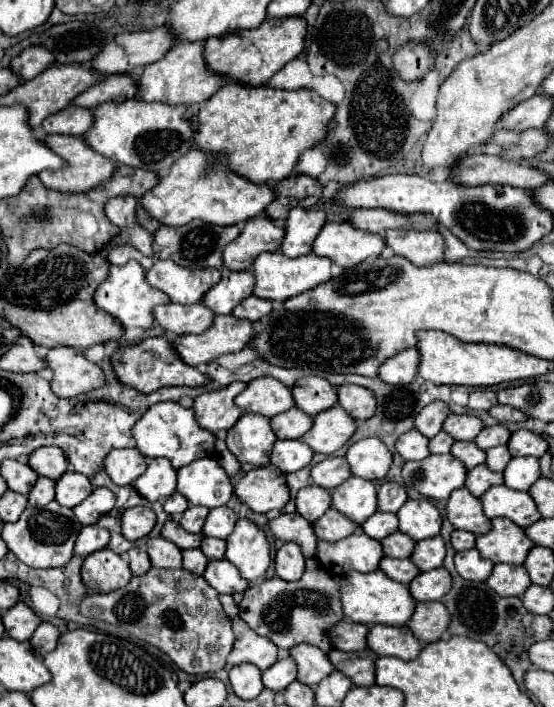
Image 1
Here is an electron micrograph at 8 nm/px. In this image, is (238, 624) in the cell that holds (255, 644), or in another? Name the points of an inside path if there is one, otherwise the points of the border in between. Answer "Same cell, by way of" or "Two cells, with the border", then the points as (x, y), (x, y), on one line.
Same cell, by way of (247, 634)

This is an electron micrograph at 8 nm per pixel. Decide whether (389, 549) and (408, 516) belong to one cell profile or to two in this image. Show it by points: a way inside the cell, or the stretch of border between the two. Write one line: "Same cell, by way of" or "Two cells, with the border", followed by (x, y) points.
Two cells, with the border (398, 530), (401, 531), (401, 533), (405, 533), (405, 535), (408, 535), (409, 537), (411, 537), (411, 539), (413, 539), (413, 541), (416, 542)

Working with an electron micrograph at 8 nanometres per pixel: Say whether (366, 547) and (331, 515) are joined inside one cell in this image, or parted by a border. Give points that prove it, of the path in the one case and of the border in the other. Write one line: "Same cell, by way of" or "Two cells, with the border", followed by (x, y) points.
Two cells, with the border (318, 540), (328, 542), (340, 541), (345, 539), (345, 537), (349, 537), (349, 535), (352, 535), (356, 530), (358, 530), (359, 527)

